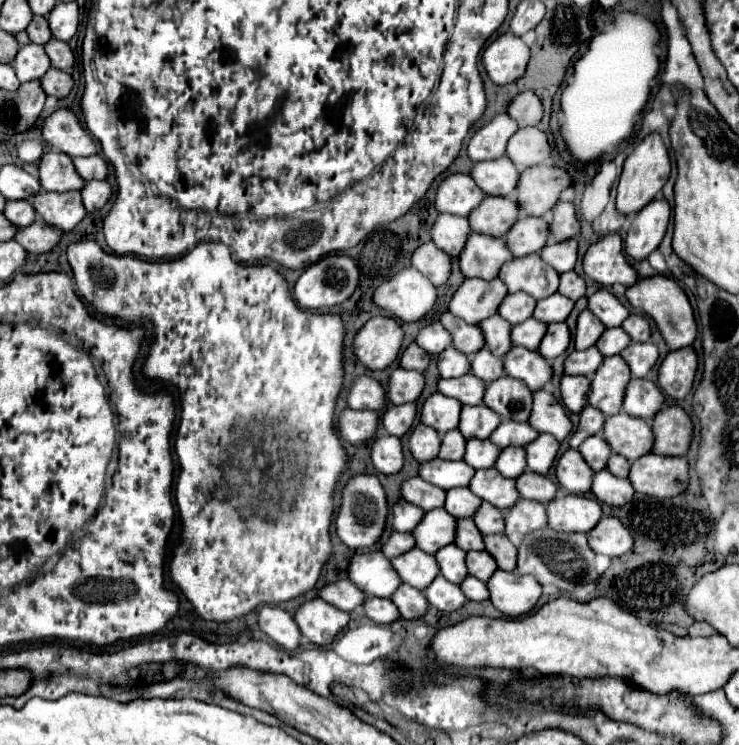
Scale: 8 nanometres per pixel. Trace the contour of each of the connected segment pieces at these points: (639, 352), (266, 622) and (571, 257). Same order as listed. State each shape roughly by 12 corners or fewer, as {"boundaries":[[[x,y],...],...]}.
{"boundaries":[[[631,342],[621,352],[633,378],[657,362],[659,350],[651,342]],[[263,606],[259,628],[285,650],[299,646],[293,616],[279,606]],[[577,240],[547,244],[539,252],[557,272],[573,270]]]}

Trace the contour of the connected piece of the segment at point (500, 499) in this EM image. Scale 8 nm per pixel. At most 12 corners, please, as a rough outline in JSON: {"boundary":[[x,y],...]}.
{"boundary":[[495,468],[475,470],[469,490],[499,510],[519,498]]}

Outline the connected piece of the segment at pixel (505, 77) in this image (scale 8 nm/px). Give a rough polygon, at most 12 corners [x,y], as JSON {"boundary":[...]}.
{"boundary":[[507,32],[485,48],[481,62],[493,84],[525,74],[529,46]]}

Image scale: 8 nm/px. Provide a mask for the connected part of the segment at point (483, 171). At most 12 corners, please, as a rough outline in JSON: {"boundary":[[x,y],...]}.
{"boundary":[[507,156],[475,162],[469,176],[489,196],[513,196]]}

